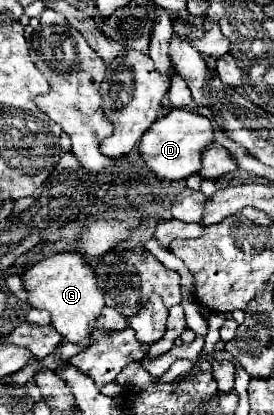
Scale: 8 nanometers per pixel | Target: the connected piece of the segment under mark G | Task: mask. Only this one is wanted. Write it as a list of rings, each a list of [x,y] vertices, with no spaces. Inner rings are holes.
[[[75,252],[53,254],[37,262],[29,270],[25,270],[21,278],[29,294],[27,302],[33,308],[47,310],[51,314],[51,324],[57,328],[57,332],[63,334],[65,340],[87,348],[91,336],[91,324],[99,318],[105,300],[103,300],[103,290],[97,286],[97,276],[93,268],[85,264],[83,256]]]

